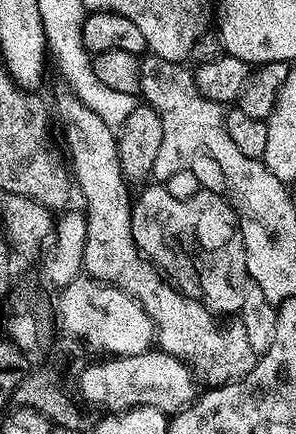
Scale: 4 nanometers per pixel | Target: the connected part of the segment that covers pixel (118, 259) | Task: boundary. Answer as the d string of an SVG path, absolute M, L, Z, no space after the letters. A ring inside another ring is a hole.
M64 94L57 97L55 108L63 123L74 183L87 199L84 273L101 284L128 292L155 323L158 347L183 361L202 383L204 380L204 385L222 386L245 378L253 370L257 354L253 346L249 346L242 319L213 315L200 300L185 296L178 288L169 286L160 269L141 254L139 245L135 243L131 233L133 196L127 193L128 181L121 170L116 129L105 126L105 122L101 122L101 118L97 118L97 114L93 114L93 110L89 110L76 96Z

